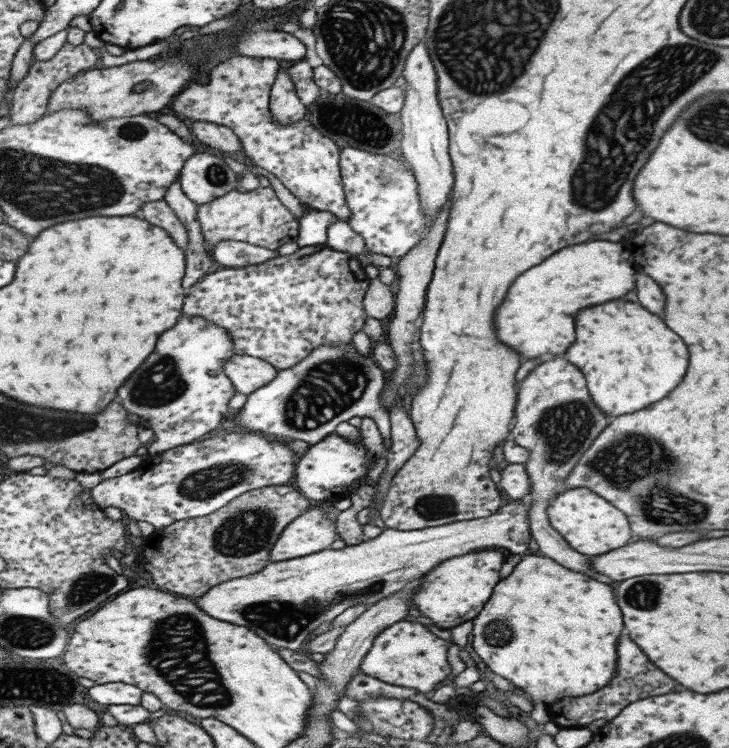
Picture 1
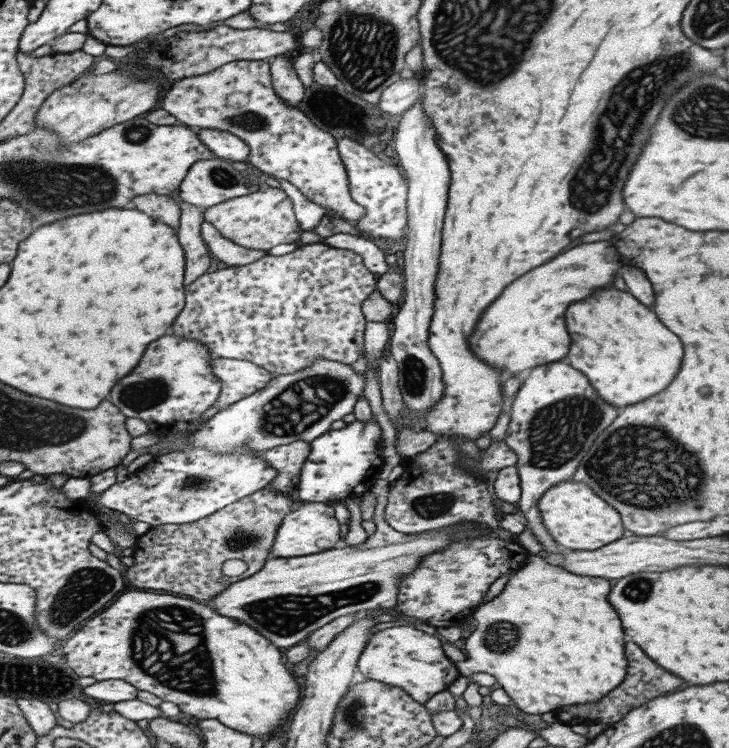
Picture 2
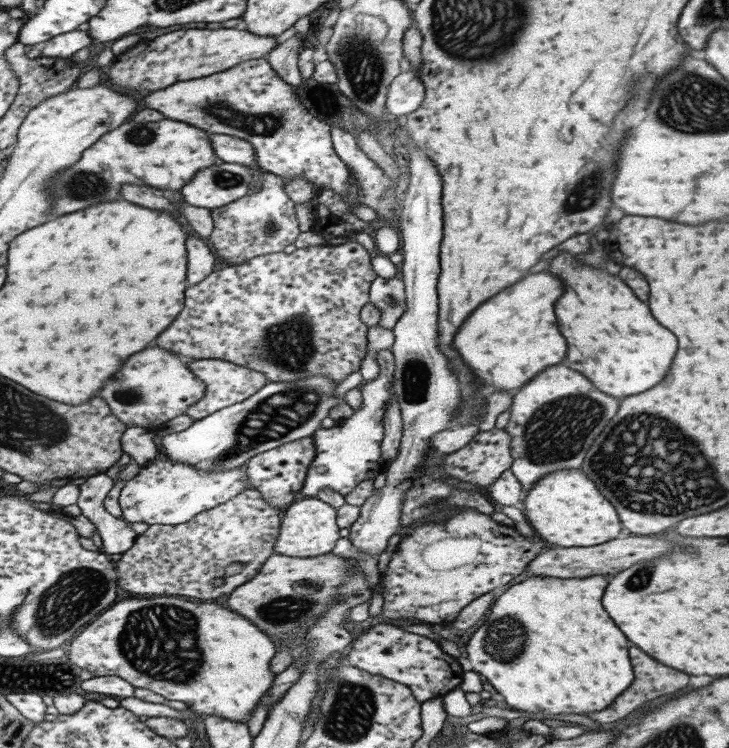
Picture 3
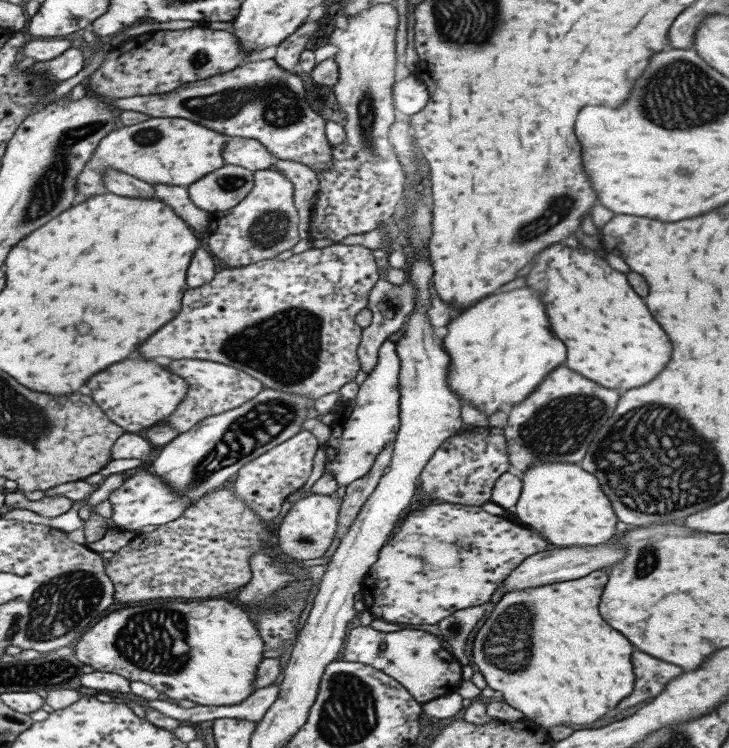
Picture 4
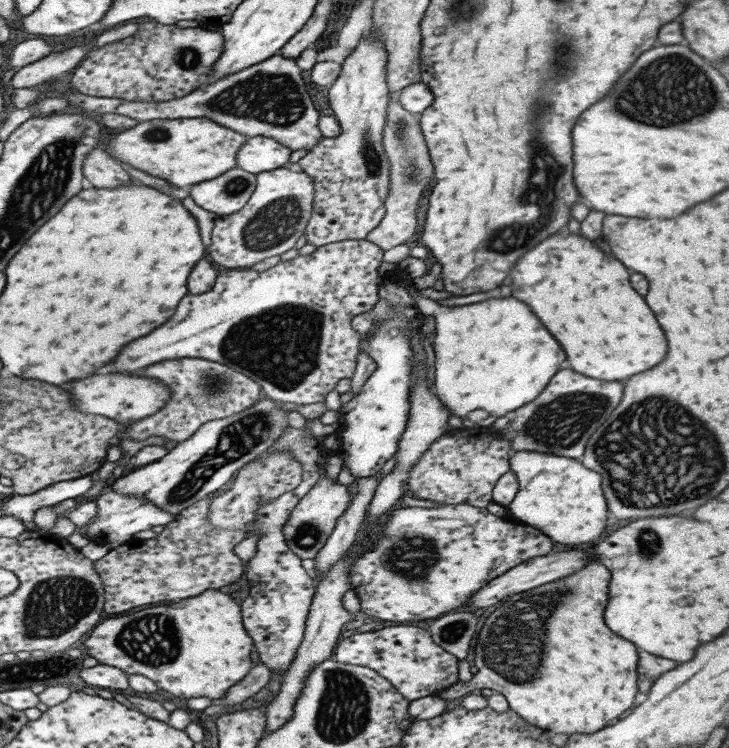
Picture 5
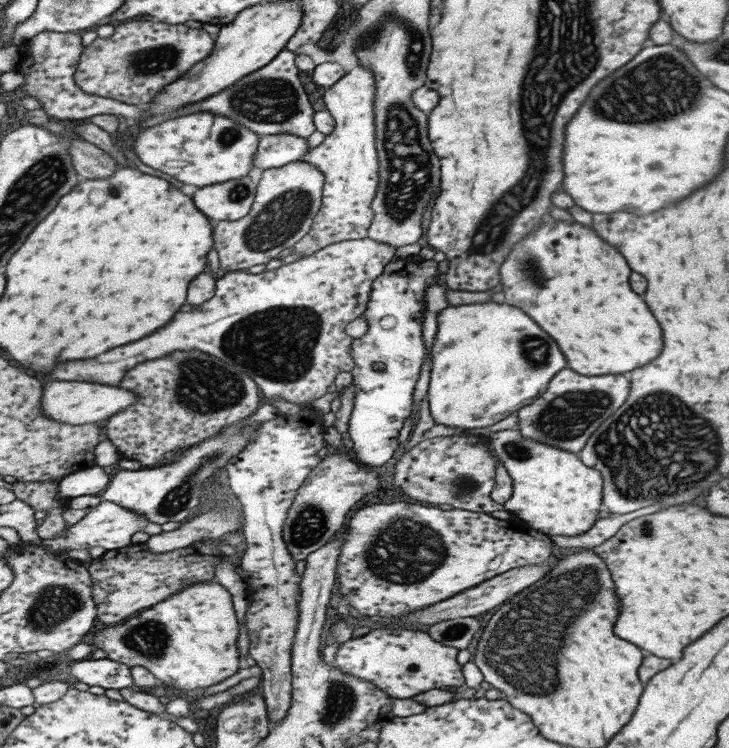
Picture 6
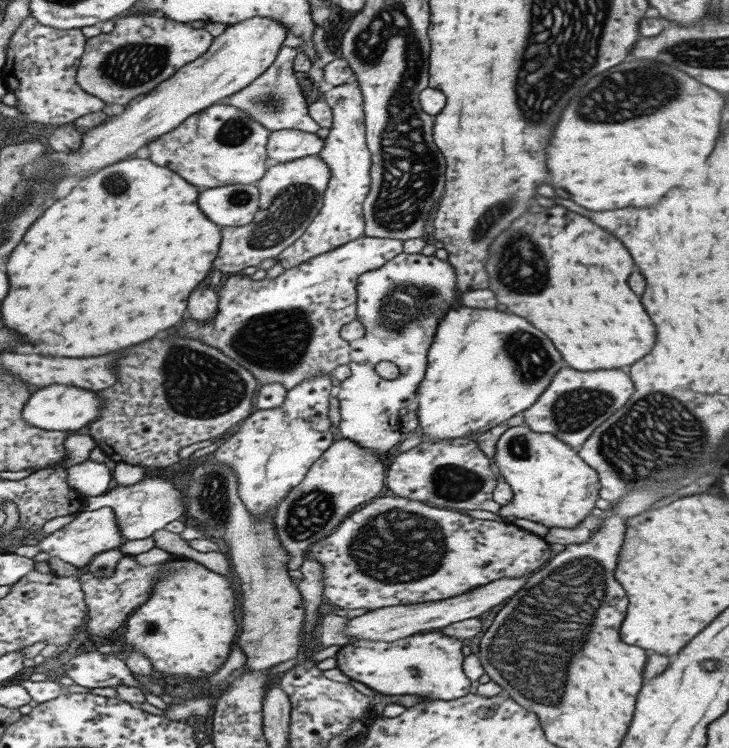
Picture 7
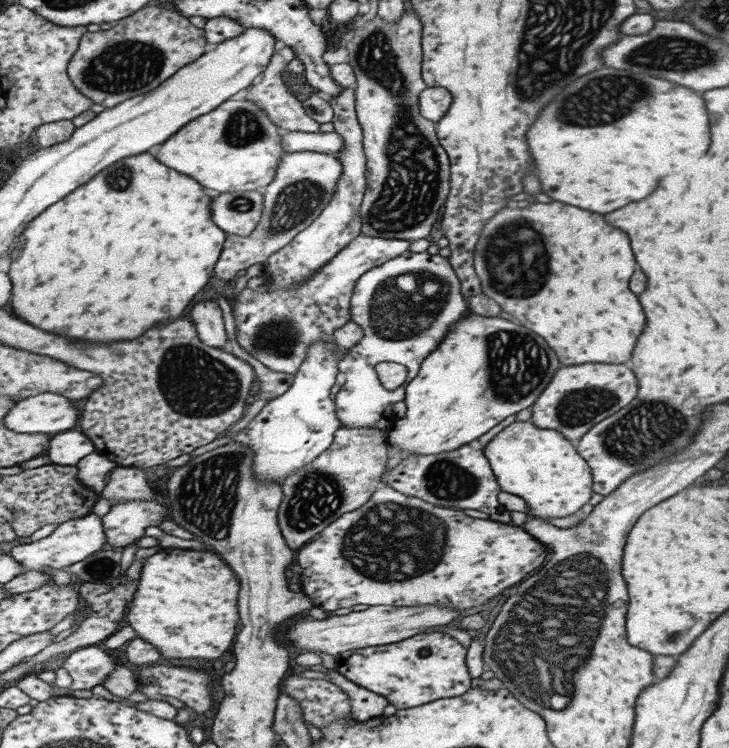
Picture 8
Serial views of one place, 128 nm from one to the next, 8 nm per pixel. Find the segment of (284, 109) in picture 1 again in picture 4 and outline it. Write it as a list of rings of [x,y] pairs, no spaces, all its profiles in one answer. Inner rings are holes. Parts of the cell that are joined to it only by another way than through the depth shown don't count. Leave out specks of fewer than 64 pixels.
[[[318,20],[304,23],[280,45],[276,46],[276,56],[273,58],[276,64],[292,74],[298,74],[300,55],[306,50],[308,40],[318,30],[318,26]]]

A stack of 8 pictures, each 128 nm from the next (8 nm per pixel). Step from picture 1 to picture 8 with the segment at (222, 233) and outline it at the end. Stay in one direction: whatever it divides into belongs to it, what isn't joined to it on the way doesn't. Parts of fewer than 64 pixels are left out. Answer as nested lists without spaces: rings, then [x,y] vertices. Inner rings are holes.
[[[320,152],[285,153],[280,159],[274,179],[262,189],[264,208],[260,222],[249,236],[226,236],[222,256],[214,268],[216,276],[230,280],[237,272],[250,268],[252,264],[263,264],[269,256],[284,248],[302,230],[310,226],[336,191],[336,183],[342,175],[339,161],[334,155]]]

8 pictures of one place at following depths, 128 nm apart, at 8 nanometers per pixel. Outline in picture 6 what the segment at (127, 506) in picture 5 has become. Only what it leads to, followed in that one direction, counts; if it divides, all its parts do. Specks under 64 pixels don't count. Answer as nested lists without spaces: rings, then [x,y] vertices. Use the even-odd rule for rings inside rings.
[[[104,500],[95,507],[88,508],[86,515],[74,525],[68,526],[60,536],[44,539],[42,544],[52,550],[63,550],[67,558],[80,561],[82,564],[89,564],[93,558],[87,551],[88,546],[102,546],[106,551],[111,551],[128,546],[131,543],[131,536],[135,532],[146,532],[151,535],[162,533],[162,531],[161,525],[148,521],[148,517],[144,517],[132,509],[126,509],[116,502]]]

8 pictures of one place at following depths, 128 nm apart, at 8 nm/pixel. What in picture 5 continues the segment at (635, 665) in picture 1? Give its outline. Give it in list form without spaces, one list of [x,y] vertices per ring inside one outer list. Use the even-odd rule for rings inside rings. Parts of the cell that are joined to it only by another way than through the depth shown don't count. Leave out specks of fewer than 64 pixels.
[[[640,652],[638,656],[640,656],[637,670],[638,696],[636,696],[635,706],[638,706],[640,702],[644,702],[656,678],[668,672],[668,670],[674,670],[678,666],[677,662],[666,660],[666,658],[658,658],[658,656],[648,654],[648,652]]]

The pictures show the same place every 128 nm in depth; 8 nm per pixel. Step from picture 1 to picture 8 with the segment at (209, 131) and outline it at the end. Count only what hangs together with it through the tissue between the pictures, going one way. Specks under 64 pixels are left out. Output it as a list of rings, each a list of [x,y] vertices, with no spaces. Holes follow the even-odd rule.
[[[282,131],[279,138],[285,153],[290,152],[320,152],[336,156],[344,142],[334,132],[302,132]]]

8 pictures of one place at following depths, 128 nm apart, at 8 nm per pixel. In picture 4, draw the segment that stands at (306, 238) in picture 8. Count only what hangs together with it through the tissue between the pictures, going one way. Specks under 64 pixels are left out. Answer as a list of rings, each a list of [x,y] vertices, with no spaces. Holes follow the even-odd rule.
[[[380,3],[358,15],[347,15],[348,26],[334,29],[329,43],[338,48],[334,60],[339,68],[337,83],[333,85],[341,112],[347,117],[344,126],[346,141],[332,144],[333,166],[330,171],[316,173],[320,180],[317,201],[313,206],[309,238],[313,241],[330,239],[339,242],[348,236],[360,235],[378,228],[378,224],[388,222],[393,216],[397,204],[402,200],[406,185],[406,174],[403,166],[389,142],[389,131],[395,124],[395,108],[392,93],[394,83],[398,80],[396,72],[396,30],[400,16],[392,3]]]

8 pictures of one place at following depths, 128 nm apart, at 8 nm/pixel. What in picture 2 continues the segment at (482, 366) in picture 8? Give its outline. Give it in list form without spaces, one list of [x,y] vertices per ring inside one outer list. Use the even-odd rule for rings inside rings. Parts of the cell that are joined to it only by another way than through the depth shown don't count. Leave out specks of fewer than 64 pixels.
[[[610,240],[582,243],[522,274],[500,294],[500,298],[496,298],[496,302],[492,302],[492,306],[488,306],[476,334],[472,334],[470,349],[486,362],[500,368],[506,366],[504,370],[513,376],[526,368],[564,358],[572,344],[570,336],[566,336],[566,308],[598,290],[610,288],[620,268],[620,254]]]

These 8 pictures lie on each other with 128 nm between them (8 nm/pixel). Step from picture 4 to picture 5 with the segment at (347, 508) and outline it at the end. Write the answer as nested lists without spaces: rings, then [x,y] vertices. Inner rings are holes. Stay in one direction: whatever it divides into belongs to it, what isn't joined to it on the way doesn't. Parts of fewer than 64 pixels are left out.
[[[376,475],[356,479],[355,483],[352,482],[348,485],[348,492],[352,494],[350,505],[348,505],[348,509],[344,511],[344,515],[336,523],[336,527],[334,527],[322,550],[314,558],[315,574],[313,577],[316,580],[316,584],[324,579],[324,575],[328,575],[332,565],[356,541],[356,534],[360,532],[360,528],[364,524],[365,514],[372,497],[375,495],[375,488],[377,486],[378,476]]]

